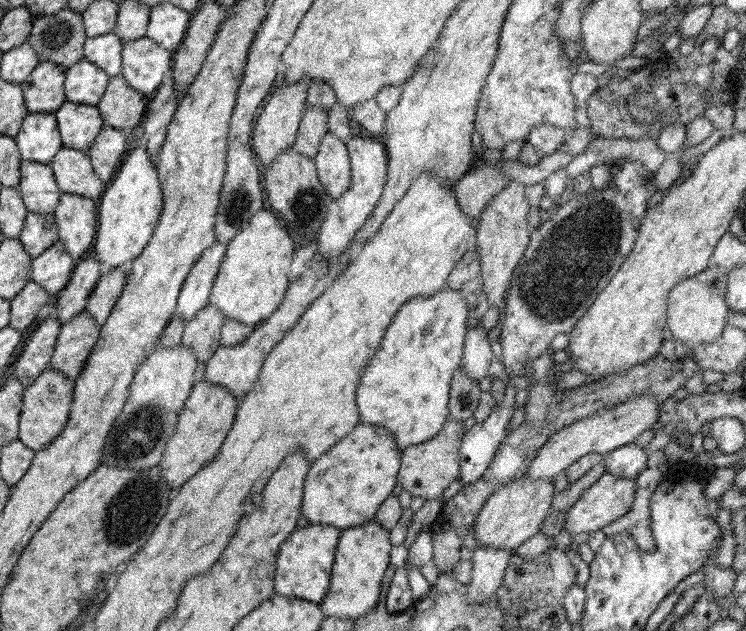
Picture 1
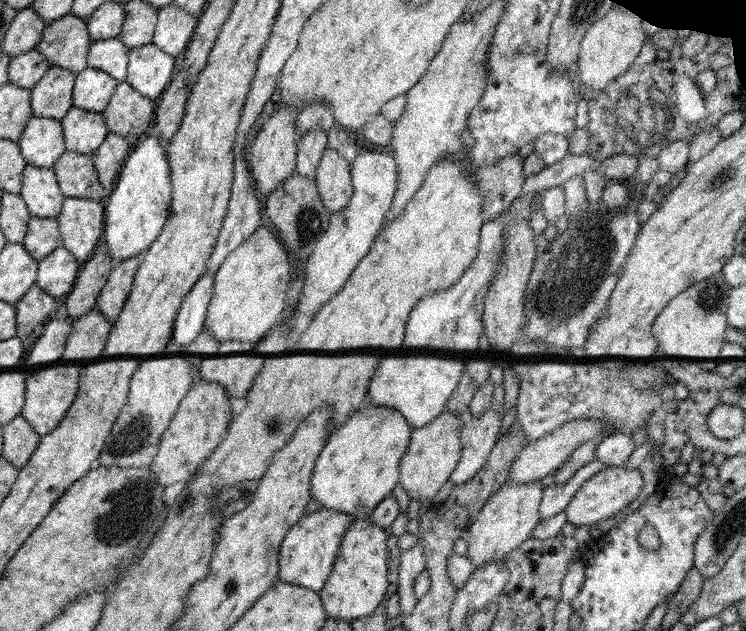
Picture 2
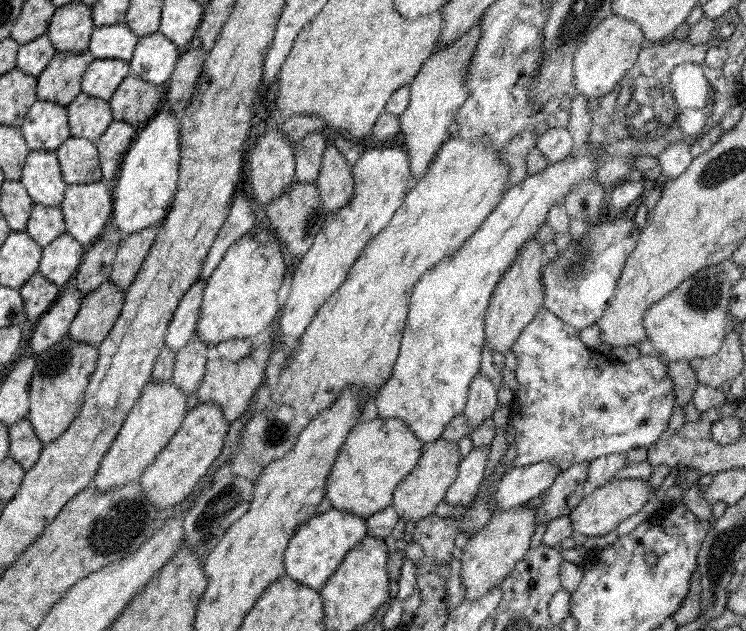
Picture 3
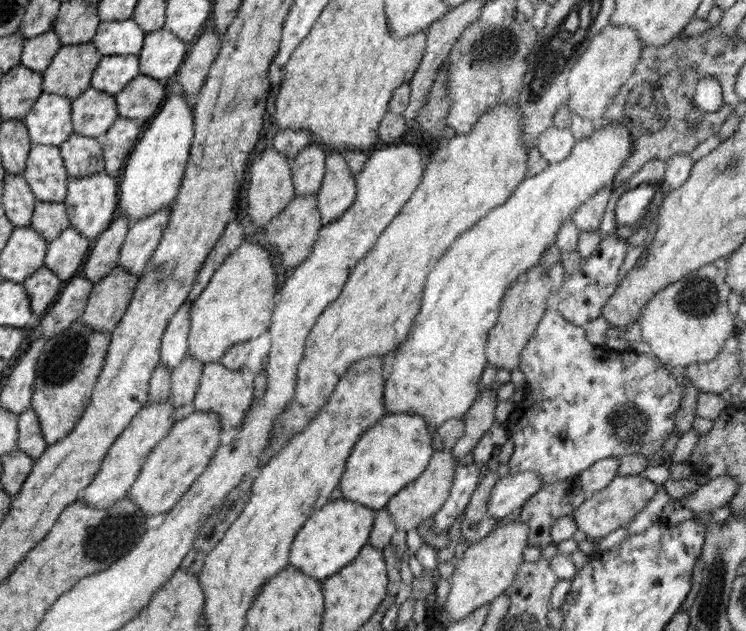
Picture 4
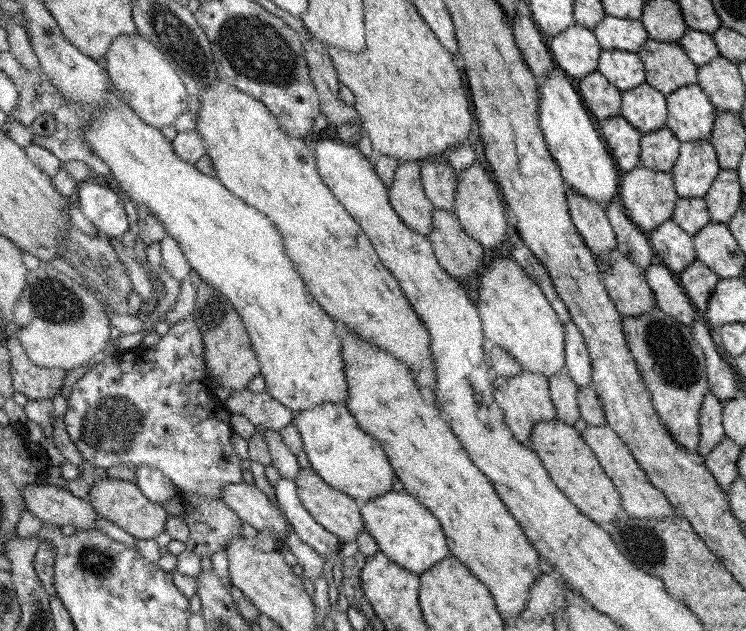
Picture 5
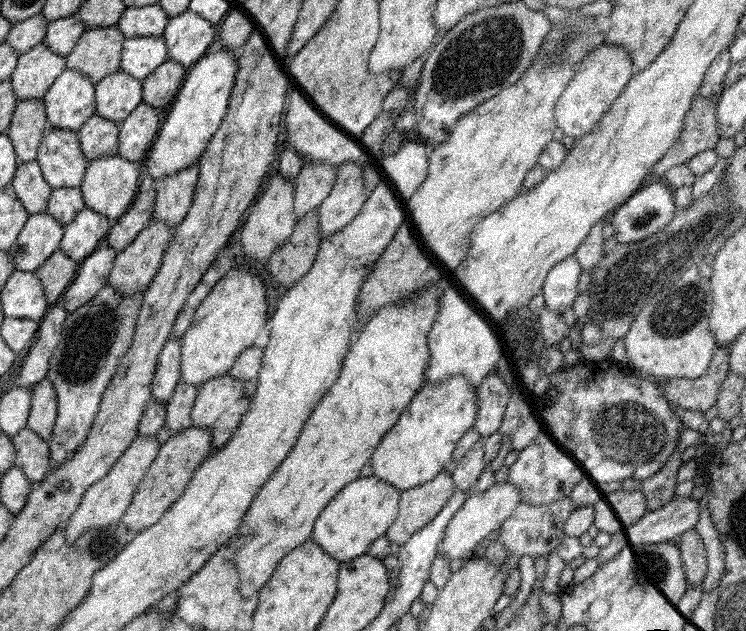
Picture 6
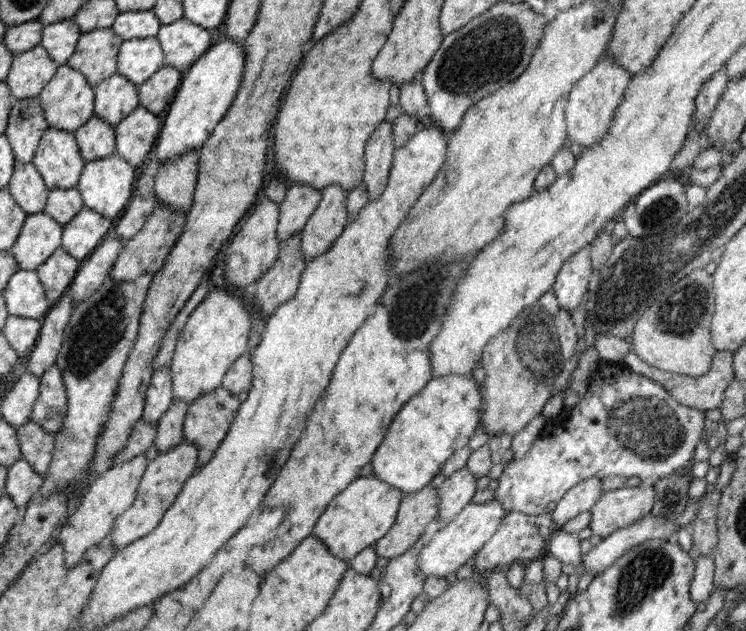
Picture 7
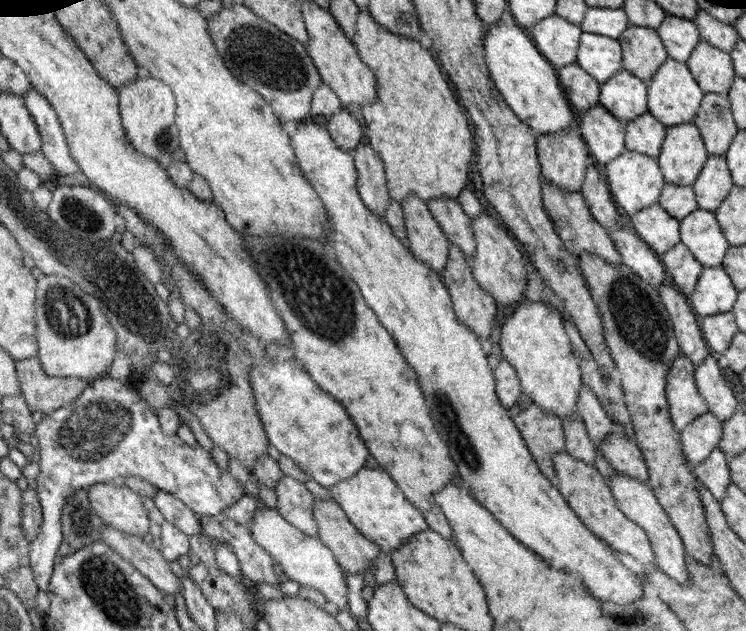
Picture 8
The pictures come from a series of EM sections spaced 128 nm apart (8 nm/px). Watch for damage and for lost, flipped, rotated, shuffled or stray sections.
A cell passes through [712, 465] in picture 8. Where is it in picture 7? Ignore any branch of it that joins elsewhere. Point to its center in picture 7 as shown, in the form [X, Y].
[23, 484]

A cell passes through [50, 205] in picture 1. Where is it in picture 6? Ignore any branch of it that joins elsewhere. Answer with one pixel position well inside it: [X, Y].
[62, 158]

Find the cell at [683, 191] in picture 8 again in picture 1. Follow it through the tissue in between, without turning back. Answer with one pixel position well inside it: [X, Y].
[40, 233]

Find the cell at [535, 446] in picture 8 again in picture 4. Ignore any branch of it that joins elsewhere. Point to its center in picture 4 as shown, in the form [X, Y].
[229, 394]

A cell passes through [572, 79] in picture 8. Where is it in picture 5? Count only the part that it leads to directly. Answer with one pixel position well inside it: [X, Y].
[602, 100]

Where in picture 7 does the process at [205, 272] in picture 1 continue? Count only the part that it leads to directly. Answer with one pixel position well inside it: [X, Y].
[160, 394]

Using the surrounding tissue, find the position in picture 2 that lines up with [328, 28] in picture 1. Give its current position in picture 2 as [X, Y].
[328, 33]

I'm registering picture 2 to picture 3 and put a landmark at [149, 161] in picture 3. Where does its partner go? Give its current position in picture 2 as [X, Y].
[149, 170]

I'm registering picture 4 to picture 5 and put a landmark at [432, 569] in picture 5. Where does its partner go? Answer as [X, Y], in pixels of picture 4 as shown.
[313, 569]

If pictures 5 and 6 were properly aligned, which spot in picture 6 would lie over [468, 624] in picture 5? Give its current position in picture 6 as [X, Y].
[283, 619]

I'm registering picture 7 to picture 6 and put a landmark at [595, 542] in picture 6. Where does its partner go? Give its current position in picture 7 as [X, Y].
[587, 548]

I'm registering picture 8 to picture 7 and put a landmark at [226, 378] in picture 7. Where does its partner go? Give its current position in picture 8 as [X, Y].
[519, 378]

